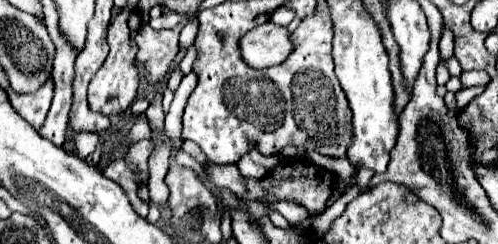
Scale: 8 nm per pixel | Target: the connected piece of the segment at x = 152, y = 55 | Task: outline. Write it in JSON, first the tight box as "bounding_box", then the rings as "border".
{"bounding_box":[136,20,188,82],"border":[[[184,20],[182,24],[178,24],[172,30],[154,30],[154,28],[150,28],[146,24],[138,32],[136,44],[138,44],[140,50],[138,50],[136,60],[144,64],[146,78],[150,82],[158,82],[158,80],[162,80],[166,76],[170,62],[178,54],[178,36],[180,36],[180,30],[182,30],[182,26],[186,22],[188,20]]]}

